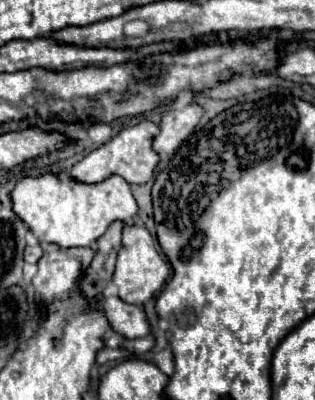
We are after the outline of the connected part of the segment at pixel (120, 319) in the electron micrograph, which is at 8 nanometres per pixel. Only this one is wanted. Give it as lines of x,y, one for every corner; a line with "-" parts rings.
110,296
110,298
104,298
102,308
106,312
106,318
110,320
112,330
120,332
122,336
132,340
132,338
142,338
150,334
150,322
142,306
126,304
118,296

